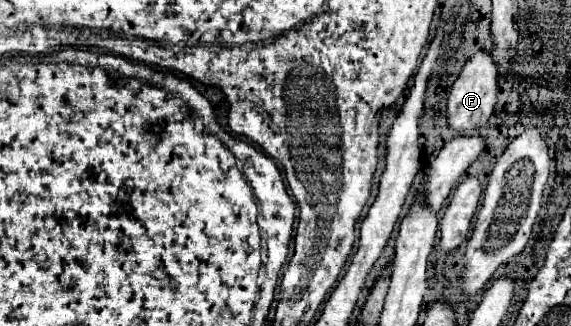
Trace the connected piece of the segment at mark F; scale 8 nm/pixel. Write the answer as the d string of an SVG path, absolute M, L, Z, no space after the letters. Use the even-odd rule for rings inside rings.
M477 53L469 59L453 83L453 89L447 99L447 123L453 131L463 135L465 131L483 127L493 115L493 107L497 101L497 69L489 57L489 53Z

